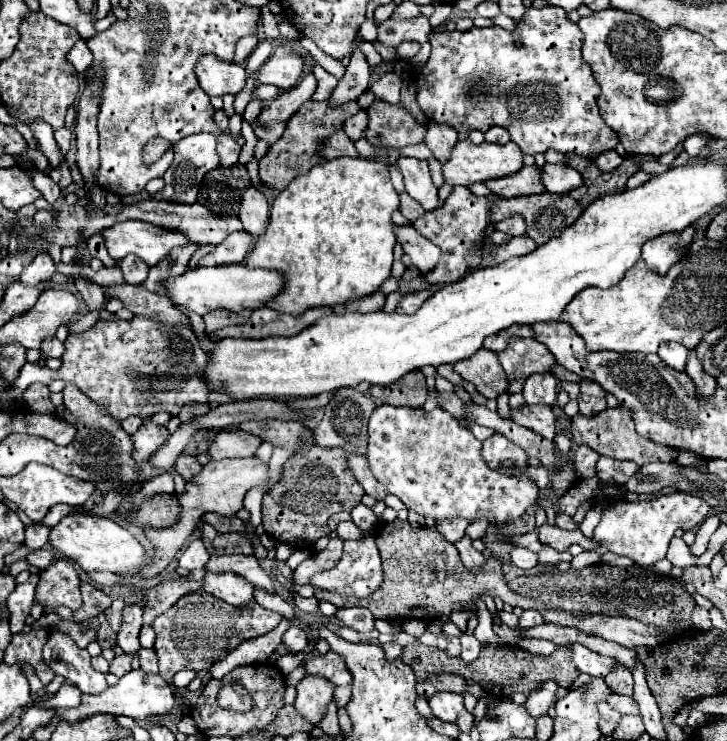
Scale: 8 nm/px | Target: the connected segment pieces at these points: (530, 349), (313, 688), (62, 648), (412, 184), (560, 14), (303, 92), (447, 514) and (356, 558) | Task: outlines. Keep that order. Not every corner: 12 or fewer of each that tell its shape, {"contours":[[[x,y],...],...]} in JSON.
{"contours":[[[509,339],[499,361],[509,381],[555,365],[543,343]],[[305,675],[295,709],[313,725],[333,699],[331,681]],[[49,633],[43,661],[93,695],[109,687],[87,649]],[[399,157],[405,191],[425,211],[439,207],[427,161]],[[529,7],[513,31],[431,33],[421,111],[501,125],[527,155],[595,159],[581,29]],[[309,73],[273,99],[251,123],[257,139],[273,145],[287,121],[311,99]],[[379,405],[373,475],[433,519],[515,521],[529,477],[489,469],[443,409]],[[373,535],[343,541],[343,557],[309,583],[369,597],[383,581]]]}

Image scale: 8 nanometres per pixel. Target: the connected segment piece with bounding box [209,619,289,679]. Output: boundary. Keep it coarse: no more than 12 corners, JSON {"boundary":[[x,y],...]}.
{"boundary":[[289,621],[273,631],[243,641],[209,673],[215,679],[231,669],[265,663],[283,641]]}

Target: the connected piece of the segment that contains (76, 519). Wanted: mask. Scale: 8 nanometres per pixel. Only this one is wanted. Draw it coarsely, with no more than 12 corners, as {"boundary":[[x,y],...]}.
{"boundary":[[65,515],[49,545],[83,571],[129,573],[147,551],[107,517]]}

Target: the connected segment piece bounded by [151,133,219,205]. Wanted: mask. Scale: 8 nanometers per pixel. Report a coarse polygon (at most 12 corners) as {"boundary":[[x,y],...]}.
{"boundary":[[215,135],[173,143],[157,201],[193,205],[203,175],[219,167]]}

